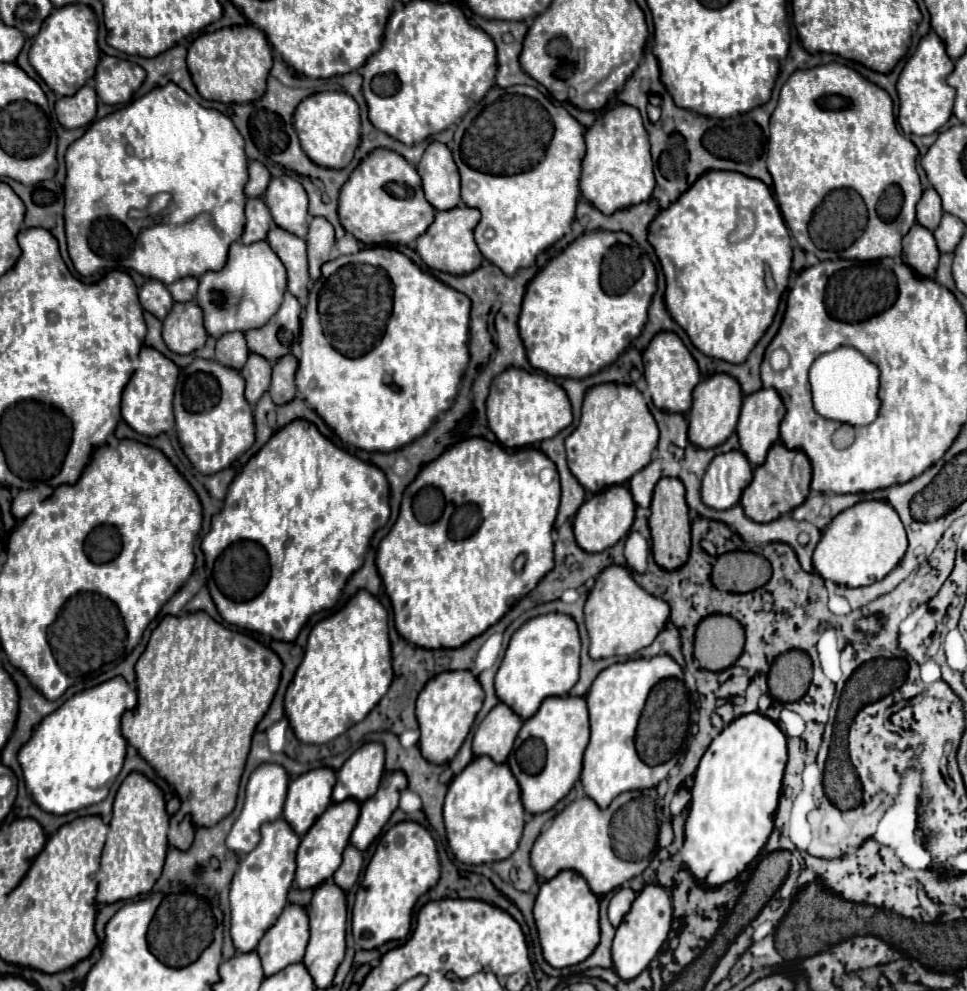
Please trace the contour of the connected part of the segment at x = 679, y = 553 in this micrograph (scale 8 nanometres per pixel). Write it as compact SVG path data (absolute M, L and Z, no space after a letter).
M663 477L657 481L651 501L651 517L649 517L651 541L653 541L653 557L663 569L679 569L689 557L691 545L691 517L689 507L685 503L685 487L675 477Z

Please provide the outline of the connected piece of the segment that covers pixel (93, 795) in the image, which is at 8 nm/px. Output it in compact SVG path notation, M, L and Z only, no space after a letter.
M113 677L75 693L37 725L33 737L19 751L19 763L25 785L43 811L65 815L107 797L109 783L119 775L127 749L127 741L121 735L121 717L135 705L137 691L123 677Z

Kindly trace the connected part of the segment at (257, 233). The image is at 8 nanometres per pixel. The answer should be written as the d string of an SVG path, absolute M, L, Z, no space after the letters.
M249 197L247 205L245 205L245 215L247 215L247 223L245 223L245 231L241 235L241 241L245 245L255 243L255 241L263 241L267 237L267 231L271 225L271 213L269 213L267 205L263 203L263 199Z

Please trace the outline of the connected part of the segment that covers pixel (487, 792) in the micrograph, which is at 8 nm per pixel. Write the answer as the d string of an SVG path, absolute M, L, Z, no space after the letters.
M475 757L453 781L445 797L443 817L449 847L461 863L481 865L507 859L515 849L525 825L521 789L509 765L497 765L491 757Z

